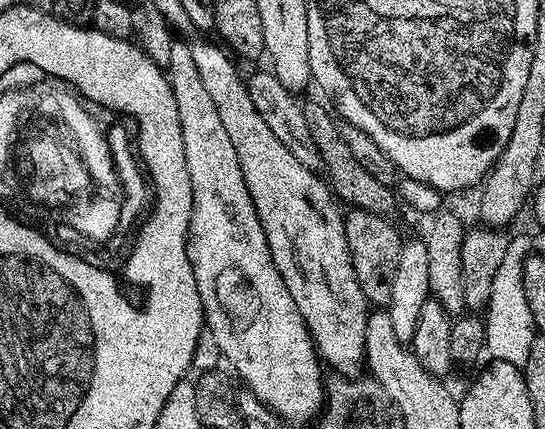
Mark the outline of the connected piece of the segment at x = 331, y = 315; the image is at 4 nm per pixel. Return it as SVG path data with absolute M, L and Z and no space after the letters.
M198 35L195 38L195 41L189 42L192 59L196 62L198 74L212 104L216 106L216 111L228 130L228 139L232 139L232 147L236 147L236 159L240 159L240 171L244 171L244 183L248 187L248 195L252 195L256 215L264 227L276 271L280 271L280 279L284 279L284 287L288 287L288 295L292 295L302 321L308 327L319 358L329 368L331 365L337 376L357 378L363 372L366 359L368 302L360 291L360 283L352 267L348 239L344 235L343 210L336 204L329 184L315 170L304 167L304 163L300 163L300 159L296 159L296 155L292 155L292 151L288 151L288 147L276 139L276 134L269 129L268 123L264 123L264 115L256 111L256 103L252 103L252 95L248 95L246 81L238 75L231 54L221 44L218 46L206 41L210 39L205 36Z

